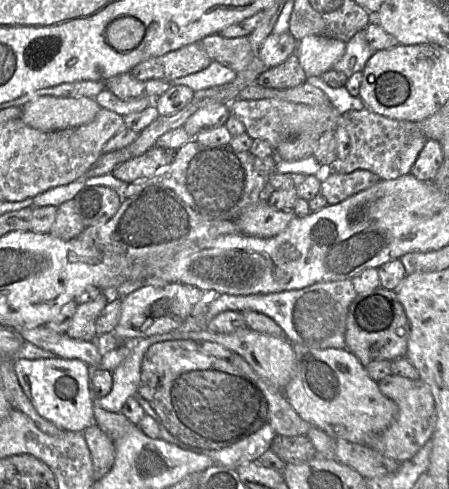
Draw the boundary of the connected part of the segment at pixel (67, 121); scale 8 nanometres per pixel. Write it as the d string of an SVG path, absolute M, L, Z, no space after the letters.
M45 96L22 106L21 120L31 128L53 132L88 124L99 110L94 98Z

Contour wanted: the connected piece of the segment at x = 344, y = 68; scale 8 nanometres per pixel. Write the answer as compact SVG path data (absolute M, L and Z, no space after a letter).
M365 30L357 32L348 42L342 58L332 69L343 72L348 78L356 72L362 72L368 60L376 52L368 44Z

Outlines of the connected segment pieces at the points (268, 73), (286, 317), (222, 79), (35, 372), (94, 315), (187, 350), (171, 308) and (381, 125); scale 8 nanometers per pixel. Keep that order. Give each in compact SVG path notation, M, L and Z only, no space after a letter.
M293 54L281 64L267 68L256 80L262 87L288 89L305 83L307 75L300 65L298 57Z
M351 279L320 282L301 289L269 294L216 294L208 306L205 323L208 324L215 316L228 310L255 311L274 320L293 345L300 344L312 349L346 349L346 320L349 306L356 295Z
M212 61L211 64L198 72L168 81L170 85L185 85L194 92L232 82L237 72L223 64Z
M48 358L14 361L19 384L37 413L65 431L82 432L94 424L94 399L90 390L89 366L77 359Z
M101 293L95 300L79 304L65 334L73 339L95 341L96 321L107 305L108 300Z
M166 340L151 344L142 359L136 394L150 403L173 436L194 448L222 449L269 423L268 402L261 389L229 360L208 354L199 342L193 340Z
M168 283L164 287L141 287L122 299L121 317L112 332L121 341L169 333L190 316L191 310L204 294L204 291L183 283Z
M366 108L343 113L339 117L339 124L347 130L351 142L349 156L343 161L337 161L331 169L339 173L369 170L382 180L410 174L413 164L428 140L416 122L390 119Z

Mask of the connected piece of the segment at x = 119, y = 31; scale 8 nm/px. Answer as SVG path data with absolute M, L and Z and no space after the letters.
M130 16L115 19L106 29L109 46L121 53L135 49L142 41L144 34L145 28L142 22Z

